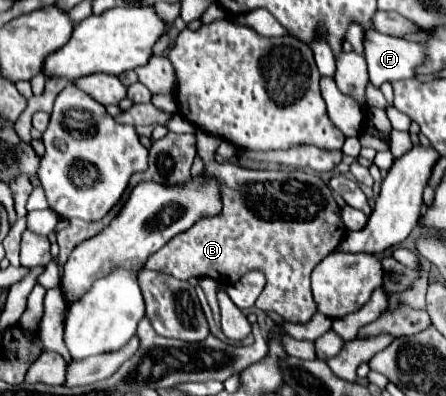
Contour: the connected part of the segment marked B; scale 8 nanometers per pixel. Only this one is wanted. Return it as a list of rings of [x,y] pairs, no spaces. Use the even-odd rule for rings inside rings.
[[[195,132],[195,148],[197,154],[205,160],[205,176],[217,178],[221,184],[223,194],[223,214],[205,218],[197,222],[189,232],[179,234],[171,242],[167,242],[161,250],[157,250],[147,262],[147,270],[163,272],[169,276],[175,276],[179,280],[195,278],[213,278],[221,286],[235,284],[243,274],[249,270],[263,270],[267,276],[267,284],[257,298],[255,306],[263,312],[277,312],[287,322],[309,322],[313,314],[317,312],[317,304],[311,294],[311,272],[313,268],[333,254],[339,246],[339,234],[343,234],[345,224],[341,220],[341,210],[333,198],[333,190],[317,176],[317,172],[311,170],[249,170],[241,168],[237,164],[217,164],[213,162],[215,150],[219,146],[219,138],[209,132]]]

